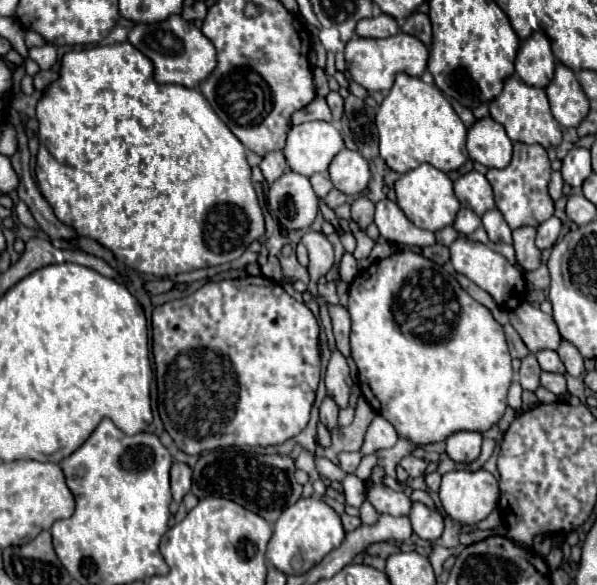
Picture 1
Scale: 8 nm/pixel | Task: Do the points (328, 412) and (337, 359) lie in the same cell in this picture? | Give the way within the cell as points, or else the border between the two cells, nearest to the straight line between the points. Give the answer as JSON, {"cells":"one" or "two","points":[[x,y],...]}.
{"cells":"two","points":[[328,395],[332,396],[333,400],[336,400],[336,403],[339,405],[340,409]]}

